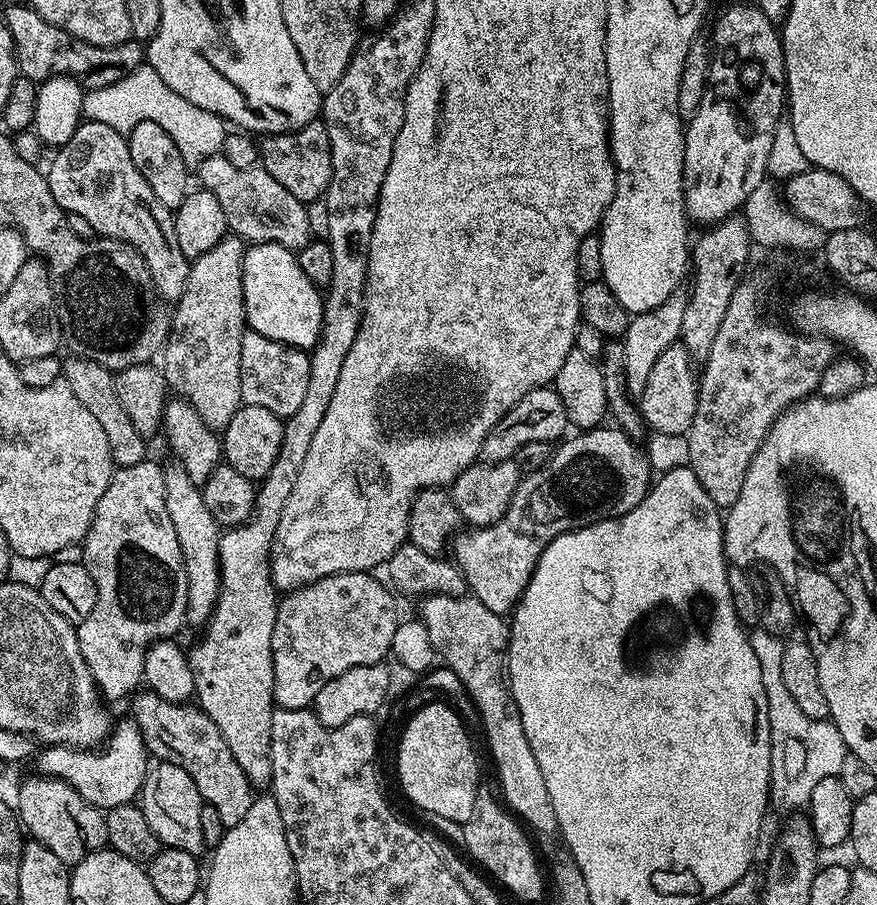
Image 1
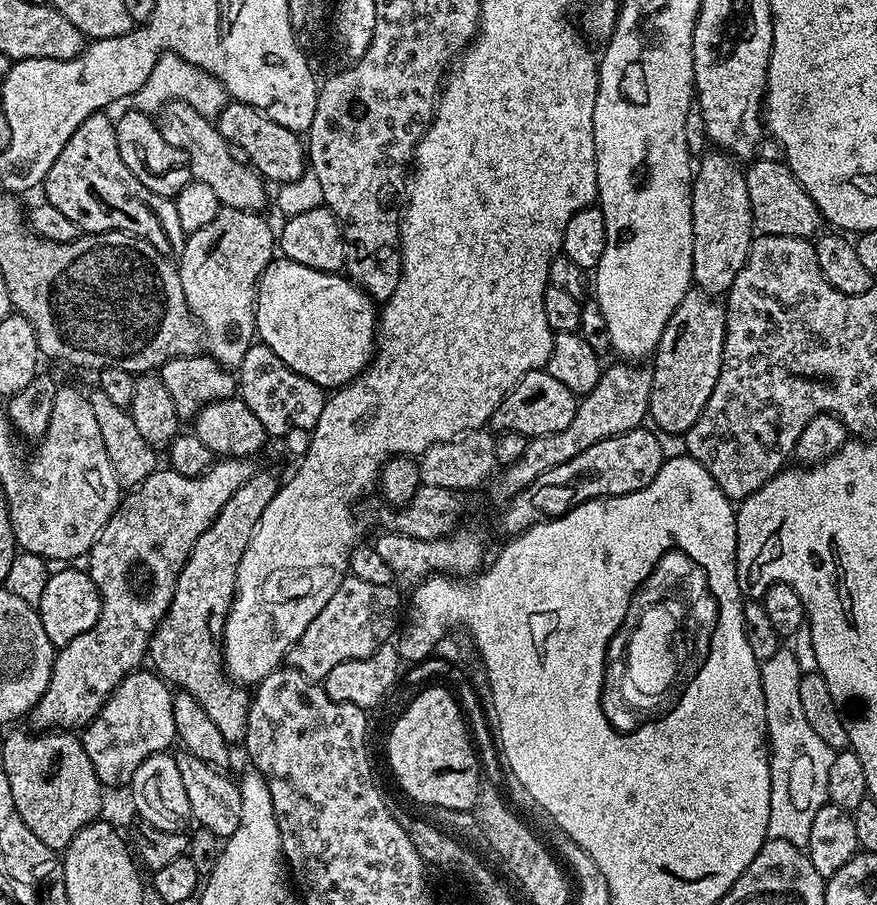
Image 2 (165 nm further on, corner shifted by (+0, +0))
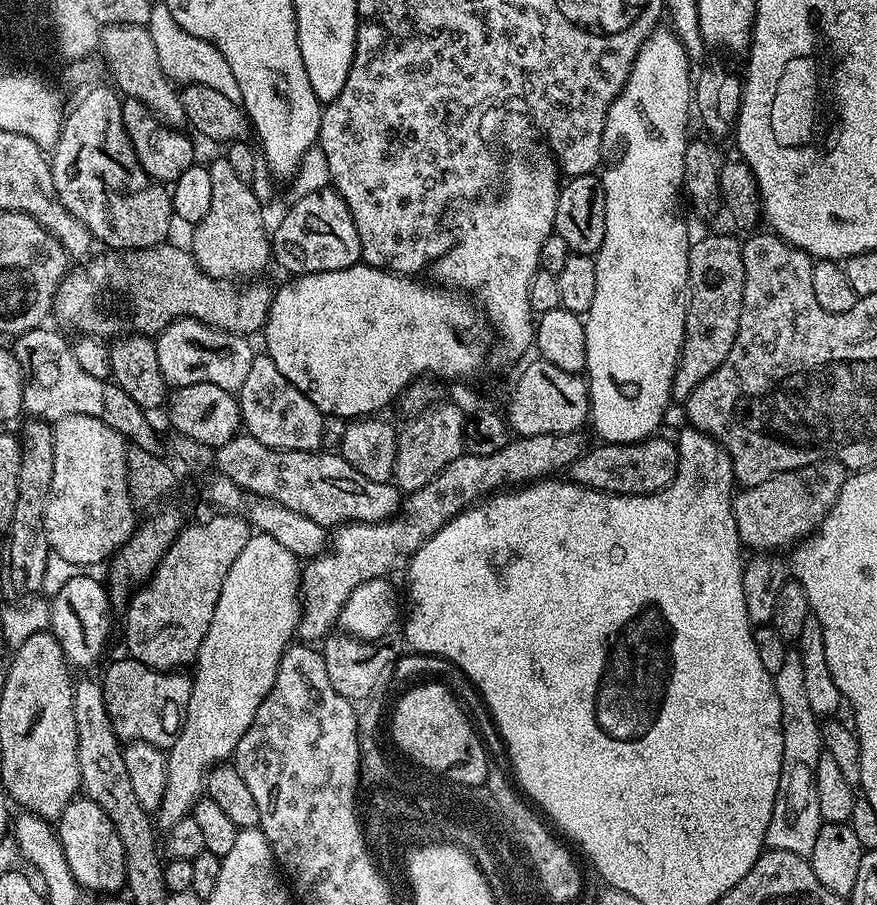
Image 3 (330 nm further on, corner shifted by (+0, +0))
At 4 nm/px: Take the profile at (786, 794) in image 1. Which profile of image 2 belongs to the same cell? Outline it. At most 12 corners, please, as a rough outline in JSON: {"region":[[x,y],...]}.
{"region":[[810,630],[760,665],[768,834],[807,845],[836,752],[806,722]]}

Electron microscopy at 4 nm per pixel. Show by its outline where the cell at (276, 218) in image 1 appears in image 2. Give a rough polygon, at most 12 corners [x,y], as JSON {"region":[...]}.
{"region":[[171,100],[155,121],[223,207],[260,212],[264,177],[209,117]]}

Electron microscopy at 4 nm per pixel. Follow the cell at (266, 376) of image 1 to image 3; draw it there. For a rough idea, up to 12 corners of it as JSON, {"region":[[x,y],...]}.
{"region":[[253,355],[238,393],[247,435],[319,452],[323,412]]}

